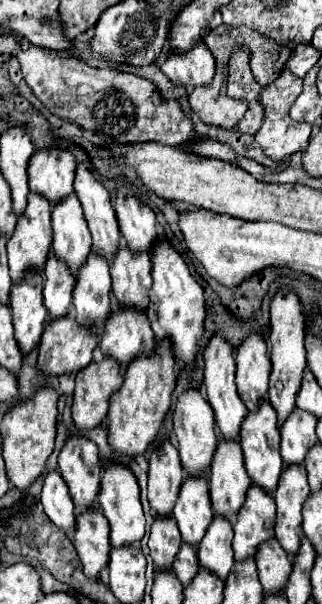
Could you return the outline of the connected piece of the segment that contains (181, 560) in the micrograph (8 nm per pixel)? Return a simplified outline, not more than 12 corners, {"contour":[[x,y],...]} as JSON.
{"contour":[[180,545],[172,569],[188,585],[200,569],[196,549]]}

